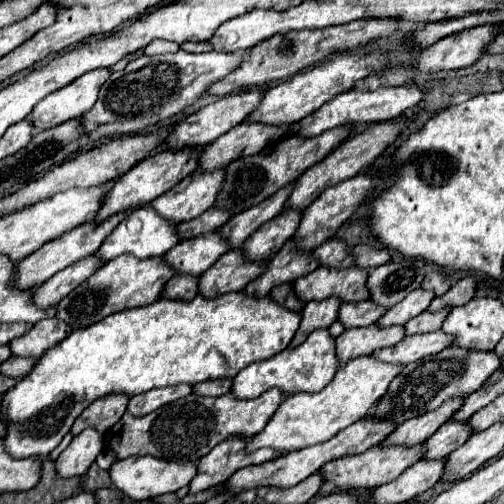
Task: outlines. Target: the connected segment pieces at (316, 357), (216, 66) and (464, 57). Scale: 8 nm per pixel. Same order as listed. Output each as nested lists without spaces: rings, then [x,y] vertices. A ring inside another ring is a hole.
[[[328,328],[314,330],[300,346],[286,348],[276,356],[264,362],[248,364],[236,378],[234,378],[234,396],[236,398],[256,398],[270,388],[282,388],[286,394],[296,392],[318,392],[322,390],[336,374],[338,358],[336,358],[336,344],[330,336]]]
[[[178,50],[176,54],[160,54],[160,56],[140,56],[130,62],[124,70],[114,72],[102,86],[100,98],[90,112],[86,112],[86,136],[92,140],[116,134],[134,134],[142,132],[148,126],[164,122],[176,114],[180,114],[186,106],[194,104],[206,88],[232,72],[242,62],[240,52],[224,54],[224,52],[206,52],[206,54],[190,54]]]
[[[482,24],[438,40],[418,58],[420,72],[466,68],[484,56],[484,48],[500,34],[500,24]]]

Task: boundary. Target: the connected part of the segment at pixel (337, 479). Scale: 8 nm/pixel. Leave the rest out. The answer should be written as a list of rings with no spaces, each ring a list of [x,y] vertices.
[[[372,446],[370,450],[362,454],[342,456],[332,462],[328,462],[320,472],[326,480],[334,482],[340,490],[358,490],[358,488],[376,488],[382,484],[392,482],[398,474],[402,474],[406,468],[410,468],[414,462],[418,462],[424,456],[424,446]]]

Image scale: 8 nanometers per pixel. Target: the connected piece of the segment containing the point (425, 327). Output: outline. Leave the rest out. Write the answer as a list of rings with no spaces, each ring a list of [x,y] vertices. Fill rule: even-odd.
[[[444,308],[440,312],[422,312],[420,316],[414,316],[412,320],[406,322],[406,336],[410,334],[422,334],[422,332],[430,332],[430,330],[440,330],[442,322],[446,320],[450,308]]]

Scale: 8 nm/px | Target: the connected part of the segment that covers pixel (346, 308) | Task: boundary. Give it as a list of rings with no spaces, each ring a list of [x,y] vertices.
[[[364,300],[364,302],[350,302],[350,304],[342,304],[340,308],[340,322],[346,326],[346,328],[352,328],[352,326],[370,326],[370,324],[376,324],[384,314],[386,314],[388,308],[384,306],[378,306],[374,304],[372,300]]]

